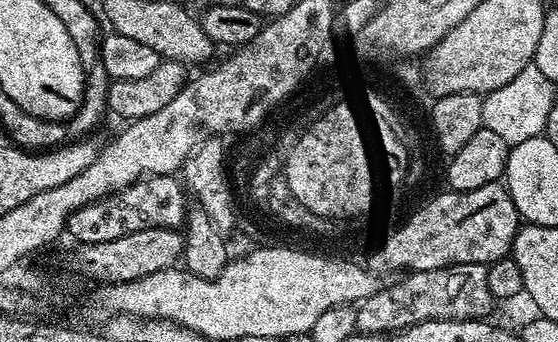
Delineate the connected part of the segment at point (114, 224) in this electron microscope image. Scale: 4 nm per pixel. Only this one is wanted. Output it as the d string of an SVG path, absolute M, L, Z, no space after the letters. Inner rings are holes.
M175 174L150 175L147 179L139 179L113 195L94 201L90 205L82 205L68 218L67 234L76 238L77 244L101 243L114 241L123 235L138 233L138 229L151 227L179 228L186 218L184 207L185 188Z

